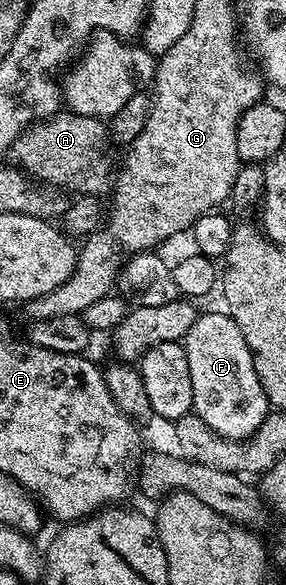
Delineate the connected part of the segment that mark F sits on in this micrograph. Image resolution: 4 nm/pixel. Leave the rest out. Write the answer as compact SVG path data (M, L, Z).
M208 311L205 315L204 312L197 314L194 325L184 334L182 340L186 361L190 361L190 385L194 389L192 411L198 417L202 417L202 421L206 421L206 425L210 425L210 429L214 429L222 437L247 441L270 414L270 404L254 369L252 350L246 345L246 337L242 337L242 329L238 329L231 315L220 311Z

